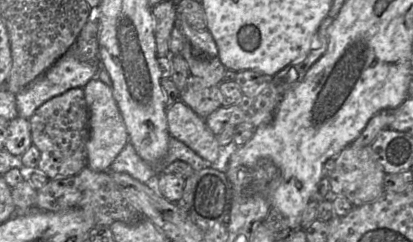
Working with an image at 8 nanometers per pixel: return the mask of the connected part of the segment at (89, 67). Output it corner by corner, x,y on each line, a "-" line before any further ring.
67,52
16,96
18,116
29,119
49,99
72,88
83,88
96,77
100,62
82,61

